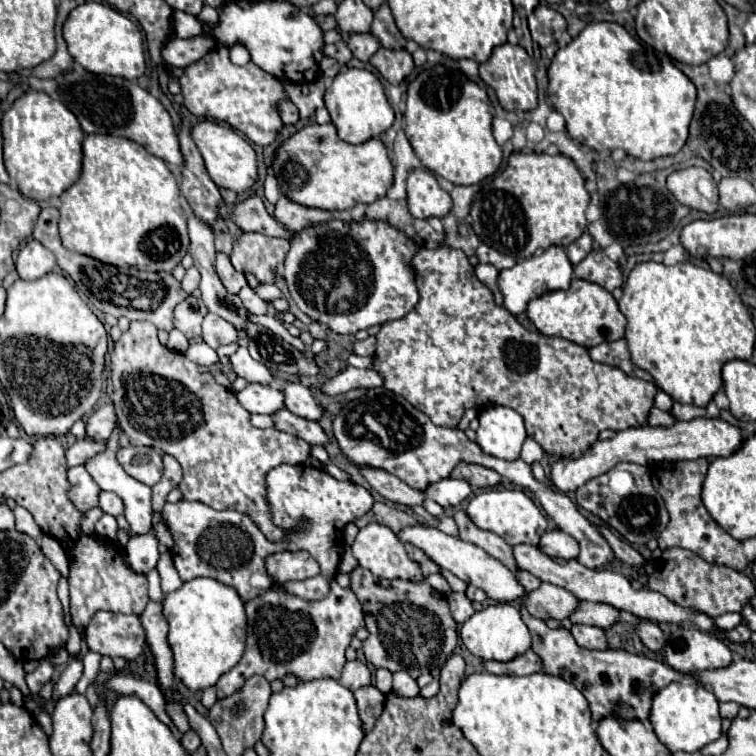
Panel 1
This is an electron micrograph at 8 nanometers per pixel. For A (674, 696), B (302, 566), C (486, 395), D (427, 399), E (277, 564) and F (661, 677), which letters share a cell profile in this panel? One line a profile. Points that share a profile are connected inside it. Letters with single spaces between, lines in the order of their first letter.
A
B E
C D
F

